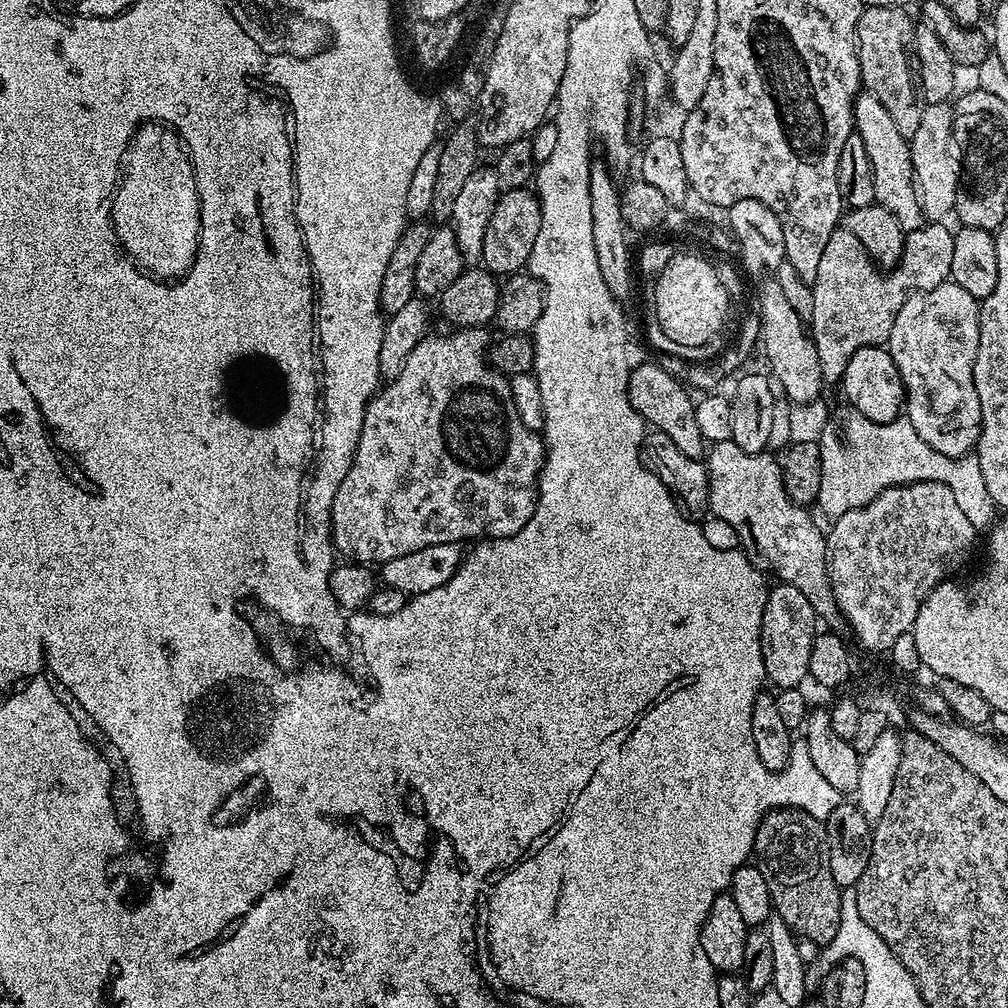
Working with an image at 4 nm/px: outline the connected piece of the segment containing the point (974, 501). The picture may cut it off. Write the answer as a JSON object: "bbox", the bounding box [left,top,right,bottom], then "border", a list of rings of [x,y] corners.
{"bbox":[856,418,997,530],"border":[[[907,418],[886,422],[883,428],[868,428],[868,432],[864,432],[864,436],[856,436],[856,440],[864,444],[864,448],[856,448],[856,452],[868,452],[872,460],[880,460],[880,464],[888,468],[889,488],[899,484],[913,484],[919,480],[942,482],[950,486],[962,514],[970,518],[977,530],[987,529],[997,519],[997,509],[986,490],[986,478],[982,478],[982,466],[978,466],[975,455],[938,454],[938,450],[934,450],[926,442],[922,442],[922,438],[918,438],[918,430],[914,430]]]}

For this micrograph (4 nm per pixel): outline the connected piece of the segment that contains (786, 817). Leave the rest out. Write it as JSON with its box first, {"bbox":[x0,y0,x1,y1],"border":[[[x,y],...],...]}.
{"bbox":[754,808,842,946],"border":[[[774,808],[767,812],[756,831],[754,860],[762,878],[766,878],[766,887],[772,895],[772,907],[782,916],[786,926],[797,937],[823,946],[829,944],[838,932],[842,890],[834,882],[834,874],[830,874],[830,846],[824,829],[825,821],[816,816],[819,815],[803,808]]]}

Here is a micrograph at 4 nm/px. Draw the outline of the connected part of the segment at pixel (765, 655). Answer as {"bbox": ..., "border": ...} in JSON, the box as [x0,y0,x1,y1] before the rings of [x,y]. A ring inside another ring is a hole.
{"bbox":[760,583,818,689],"border":[[[773,583],[768,589],[766,610],[762,610],[762,626],[760,627],[760,641],[762,642],[762,658],[764,659],[764,675],[769,681],[776,683],[777,689],[800,688],[803,680],[809,679],[810,650],[814,646],[814,638],[818,634],[818,621],[814,606],[806,602],[806,594],[798,590],[793,584]]]}

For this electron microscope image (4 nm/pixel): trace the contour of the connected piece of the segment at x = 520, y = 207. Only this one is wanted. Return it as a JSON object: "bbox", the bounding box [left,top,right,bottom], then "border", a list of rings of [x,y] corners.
{"bbox":[480,187,541,278],"border":[[[531,187],[501,191],[500,200],[494,206],[494,214],[490,218],[490,226],[486,226],[486,238],[482,242],[480,260],[483,267],[497,278],[517,275],[527,265],[530,250],[534,250],[534,241],[538,239],[541,226],[540,198]]]}

